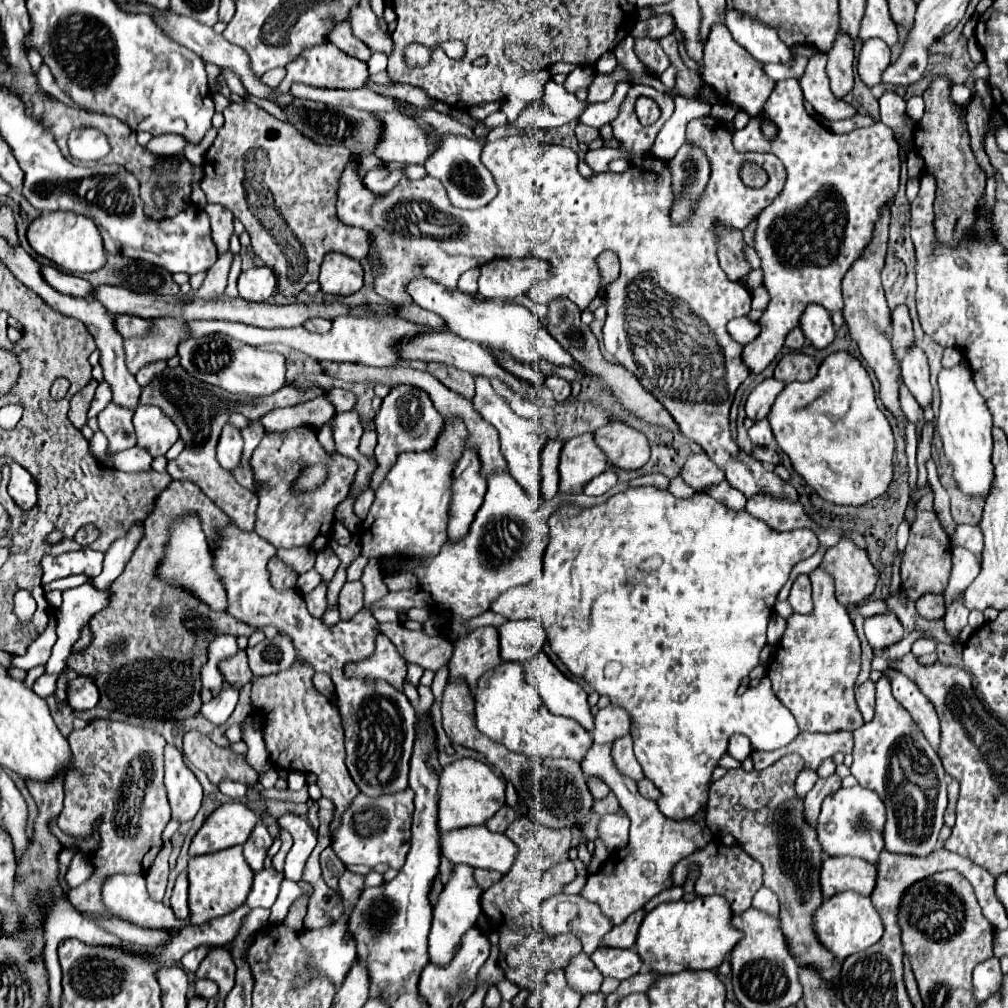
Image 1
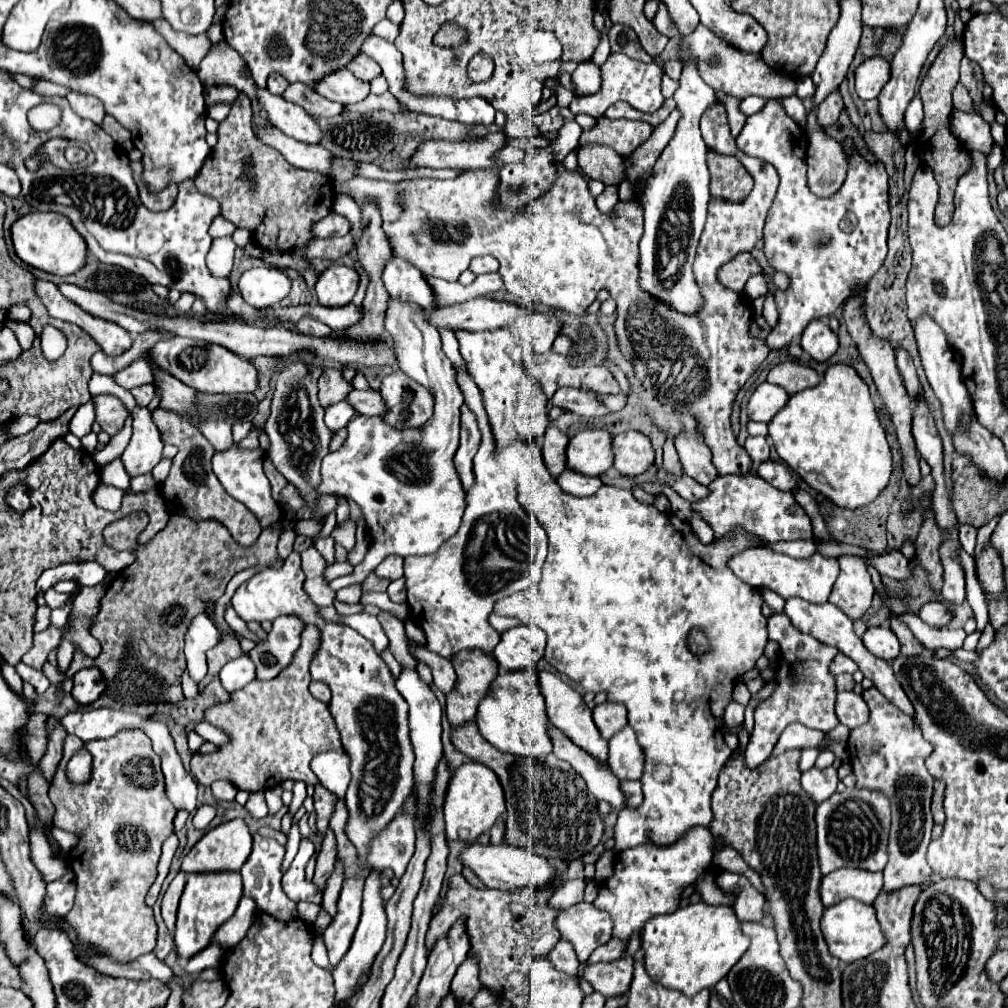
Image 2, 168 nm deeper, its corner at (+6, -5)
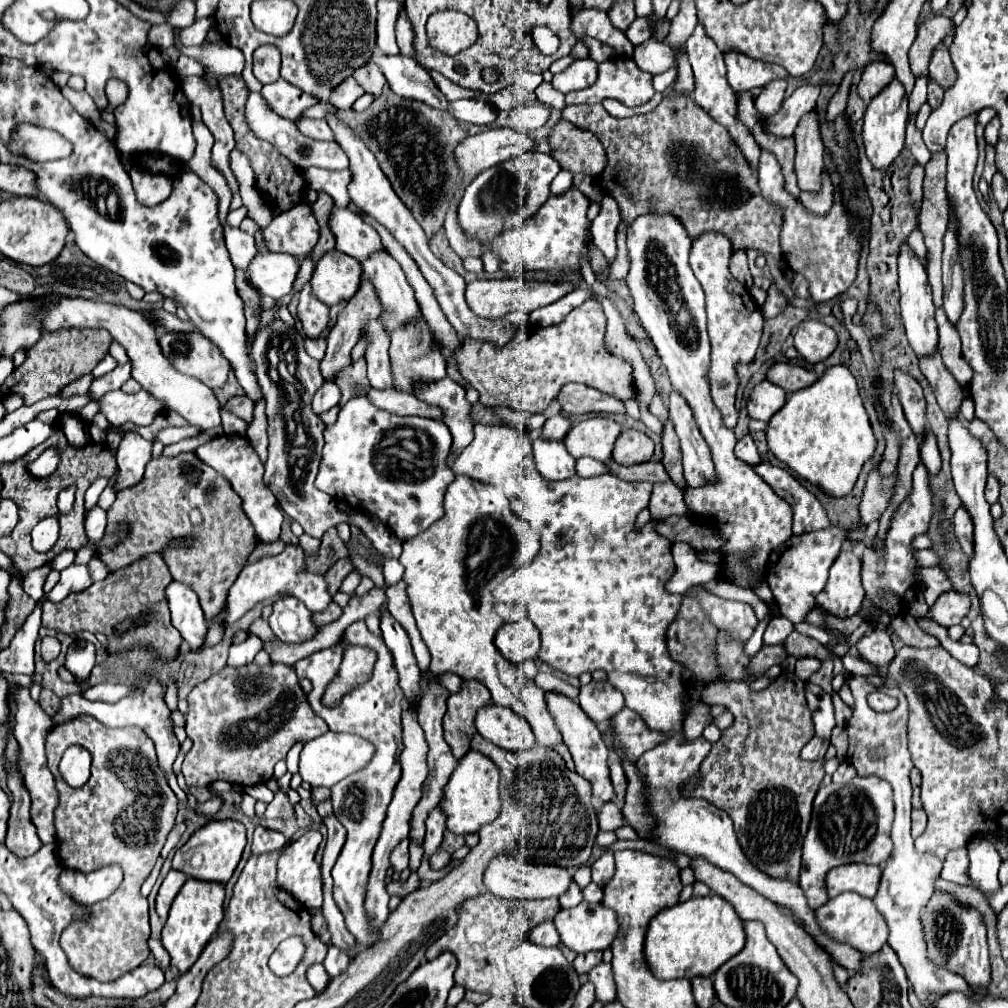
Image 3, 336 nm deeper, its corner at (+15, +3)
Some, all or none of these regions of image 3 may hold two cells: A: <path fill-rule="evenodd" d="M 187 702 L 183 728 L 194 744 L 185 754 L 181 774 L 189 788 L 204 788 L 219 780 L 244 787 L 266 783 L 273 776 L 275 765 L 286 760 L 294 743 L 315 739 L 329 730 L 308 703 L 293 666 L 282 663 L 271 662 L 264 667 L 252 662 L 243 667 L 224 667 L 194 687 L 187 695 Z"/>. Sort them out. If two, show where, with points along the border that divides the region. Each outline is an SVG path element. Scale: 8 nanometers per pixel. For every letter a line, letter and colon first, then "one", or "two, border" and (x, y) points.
A: one

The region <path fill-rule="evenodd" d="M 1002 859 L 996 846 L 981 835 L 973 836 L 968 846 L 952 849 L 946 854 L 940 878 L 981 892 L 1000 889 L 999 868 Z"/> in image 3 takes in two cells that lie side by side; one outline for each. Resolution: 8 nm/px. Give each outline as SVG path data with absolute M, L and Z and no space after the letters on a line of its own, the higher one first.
M981 835L973 836L968 843L969 877L975 888L981 892L994 892L1000 889L999 868L1002 859L996 846Z
M967 846L952 849L952 851L946 854L942 862L940 878L957 885L975 888L969 877L969 864Z

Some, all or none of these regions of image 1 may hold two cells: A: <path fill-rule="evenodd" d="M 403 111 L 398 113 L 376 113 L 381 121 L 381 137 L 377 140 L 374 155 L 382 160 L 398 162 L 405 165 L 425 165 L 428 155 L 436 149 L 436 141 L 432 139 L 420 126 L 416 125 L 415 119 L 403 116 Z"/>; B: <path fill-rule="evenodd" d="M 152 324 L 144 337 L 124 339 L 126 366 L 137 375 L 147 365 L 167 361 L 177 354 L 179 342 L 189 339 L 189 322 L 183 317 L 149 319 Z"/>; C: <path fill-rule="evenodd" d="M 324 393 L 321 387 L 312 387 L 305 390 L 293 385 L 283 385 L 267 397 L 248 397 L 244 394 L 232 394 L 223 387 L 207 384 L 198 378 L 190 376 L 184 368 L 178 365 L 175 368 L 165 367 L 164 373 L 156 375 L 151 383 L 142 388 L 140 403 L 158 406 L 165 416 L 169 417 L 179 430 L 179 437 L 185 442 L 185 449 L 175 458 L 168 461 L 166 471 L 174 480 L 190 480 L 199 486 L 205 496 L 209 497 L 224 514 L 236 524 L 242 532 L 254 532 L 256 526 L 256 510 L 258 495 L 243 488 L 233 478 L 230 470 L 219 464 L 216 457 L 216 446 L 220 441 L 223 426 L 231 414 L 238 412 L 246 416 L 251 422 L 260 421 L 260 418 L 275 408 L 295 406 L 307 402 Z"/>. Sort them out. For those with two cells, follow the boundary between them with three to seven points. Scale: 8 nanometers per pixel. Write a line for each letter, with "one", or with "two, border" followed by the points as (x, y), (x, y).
A: one
B: one
C: one

